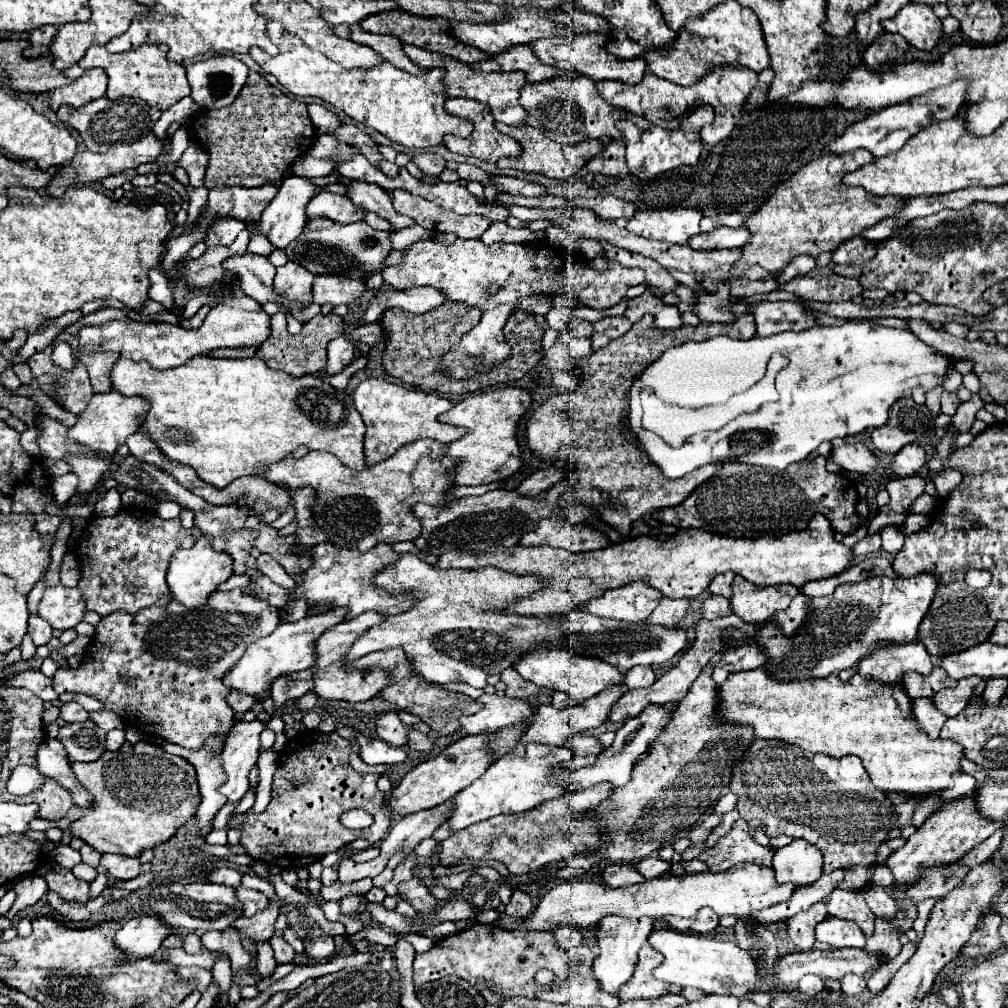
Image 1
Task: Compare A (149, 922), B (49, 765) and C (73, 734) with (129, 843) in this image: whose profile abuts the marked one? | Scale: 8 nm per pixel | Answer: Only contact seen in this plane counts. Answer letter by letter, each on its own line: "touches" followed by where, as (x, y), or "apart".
A: apart
B: touches (82, 786)
C: touches (88, 761)

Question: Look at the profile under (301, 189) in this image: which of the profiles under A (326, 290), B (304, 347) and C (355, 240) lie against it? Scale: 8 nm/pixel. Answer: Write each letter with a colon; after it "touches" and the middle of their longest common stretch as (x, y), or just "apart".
A: apart
B: apart
C: touches (298, 236)

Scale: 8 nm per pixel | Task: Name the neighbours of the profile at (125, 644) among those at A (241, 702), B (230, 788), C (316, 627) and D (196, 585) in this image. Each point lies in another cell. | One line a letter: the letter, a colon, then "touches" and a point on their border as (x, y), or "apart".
A: touches (228, 703)
B: touches (229, 731)
C: touches (243, 653)
D: touches (194, 606)

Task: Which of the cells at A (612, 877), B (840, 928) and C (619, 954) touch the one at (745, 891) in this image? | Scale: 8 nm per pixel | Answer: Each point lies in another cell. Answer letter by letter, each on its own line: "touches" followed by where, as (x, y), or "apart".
A: touches (620, 886)
B: apart
C: touches (625, 917)

